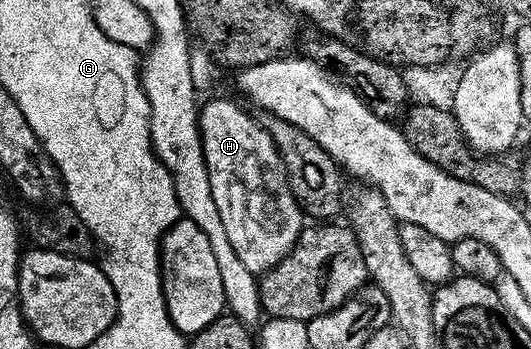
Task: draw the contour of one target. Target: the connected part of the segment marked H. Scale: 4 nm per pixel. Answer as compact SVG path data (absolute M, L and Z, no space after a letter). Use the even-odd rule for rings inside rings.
M212 98L205 100L198 124L208 181L214 183L212 197L236 257L244 261L249 271L265 273L298 244L304 208L290 188L286 167L265 126L257 123L240 104Z

